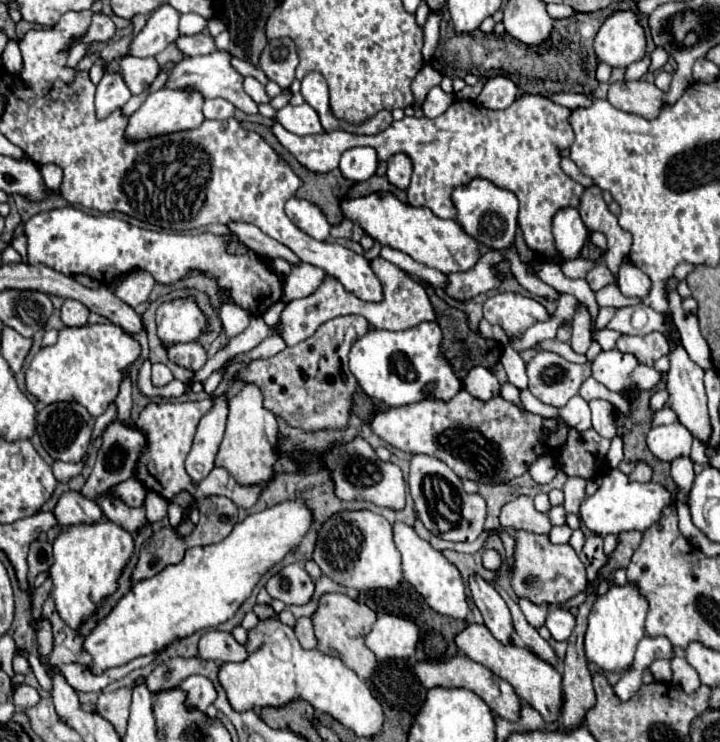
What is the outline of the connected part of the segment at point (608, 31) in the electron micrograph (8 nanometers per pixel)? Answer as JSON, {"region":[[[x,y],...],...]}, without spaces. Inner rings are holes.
{"region":[[[621,10],[603,22],[593,46],[601,62],[627,68],[645,56],[645,30],[633,10]]]}

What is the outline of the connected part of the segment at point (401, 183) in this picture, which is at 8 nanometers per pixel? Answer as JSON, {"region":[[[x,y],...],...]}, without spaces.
{"region":[[[403,152],[391,156],[387,160],[387,178],[397,186],[397,188],[403,188],[407,190],[409,186],[409,180],[411,180],[411,174],[413,174],[413,162],[409,160],[409,156],[405,156]]]}

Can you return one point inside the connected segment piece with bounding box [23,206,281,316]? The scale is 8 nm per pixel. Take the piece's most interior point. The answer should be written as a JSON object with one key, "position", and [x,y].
{"position":[72,242]}

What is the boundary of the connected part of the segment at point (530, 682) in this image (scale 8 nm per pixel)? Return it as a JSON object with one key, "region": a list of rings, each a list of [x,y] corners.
{"region":[[[467,624],[465,630],[461,630],[455,636],[455,644],[465,656],[487,666],[499,678],[507,680],[513,686],[515,694],[525,704],[533,706],[545,718],[545,722],[553,722],[559,716],[559,708],[561,708],[561,700],[563,700],[561,674],[551,664],[539,660],[527,648],[517,648],[515,644],[501,644],[497,638],[493,638],[493,634],[487,630],[485,624]]]}

